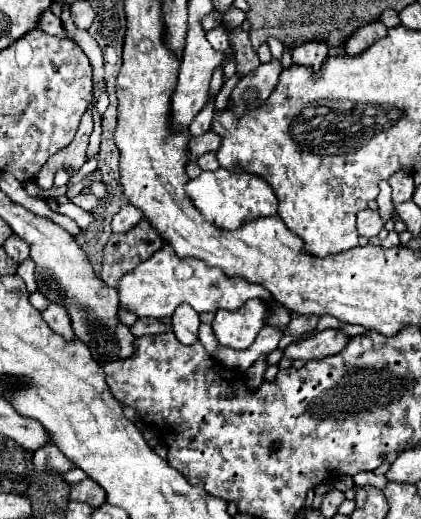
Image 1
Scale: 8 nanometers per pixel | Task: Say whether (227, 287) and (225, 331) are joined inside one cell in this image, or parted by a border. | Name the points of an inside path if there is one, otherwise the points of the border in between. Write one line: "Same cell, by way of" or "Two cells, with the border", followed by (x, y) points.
Two cells, with the border (215, 313), (221, 309), (238, 310), (238, 308), (244, 306), (251, 299), (267, 300), (273, 308), (271, 315), (268, 316), (267, 325)

